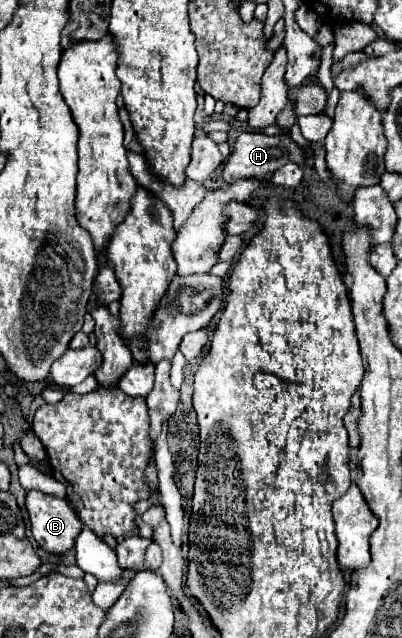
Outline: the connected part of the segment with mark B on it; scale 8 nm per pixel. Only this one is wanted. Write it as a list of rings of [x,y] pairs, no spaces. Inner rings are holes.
[[[33,489],[27,491],[25,505],[31,519],[31,531],[39,547],[53,553],[65,553],[73,547],[83,525],[67,499]]]

